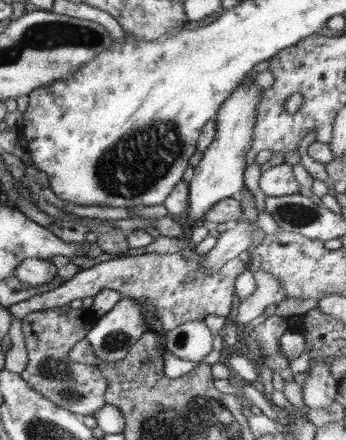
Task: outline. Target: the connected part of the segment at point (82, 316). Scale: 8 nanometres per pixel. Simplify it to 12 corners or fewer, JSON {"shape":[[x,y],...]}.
{"shape":[[68,304],[21,320],[31,389],[79,417],[107,380],[69,352],[98,319]]}

